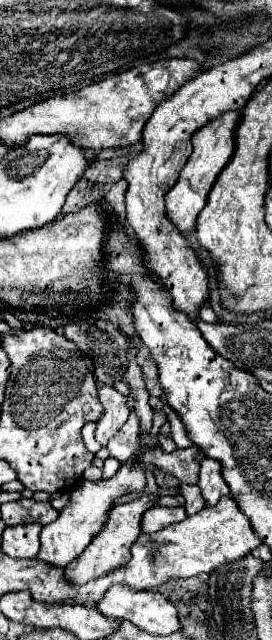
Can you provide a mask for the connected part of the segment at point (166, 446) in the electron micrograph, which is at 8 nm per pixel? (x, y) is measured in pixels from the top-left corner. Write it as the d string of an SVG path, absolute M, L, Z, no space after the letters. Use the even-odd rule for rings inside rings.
M166 423L166 427L162 427L162 431L160 431L160 449L164 453L172 453L172 451L178 449L176 443L172 441L172 437L170 437L170 423Z

